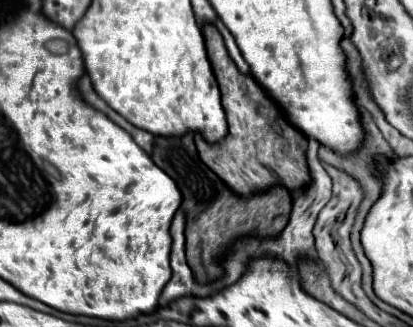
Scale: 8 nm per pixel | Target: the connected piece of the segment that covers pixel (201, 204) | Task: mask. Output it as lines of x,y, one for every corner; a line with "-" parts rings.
185,133
179,137
157,135
153,143
151,159
159,169
163,169
177,183
183,195
181,211
185,213
185,221
187,221
185,225
187,261
201,283
219,279
223,275
217,261
225,253
225,247
233,243
233,239
249,233
279,235
281,229
287,225
289,211
291,211
291,195
285,187
273,185
251,197
241,197
233,193
213,171
209,171
199,161
195,153
193,133

